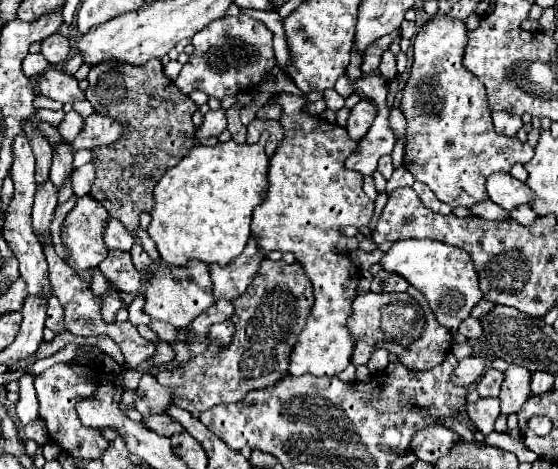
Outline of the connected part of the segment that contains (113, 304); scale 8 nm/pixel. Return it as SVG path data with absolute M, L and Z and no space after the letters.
M111 284L111 288L107 290L107 294L101 294L101 313L103 320L113 322L115 320L115 312L121 308L121 298L119 298L119 290Z

